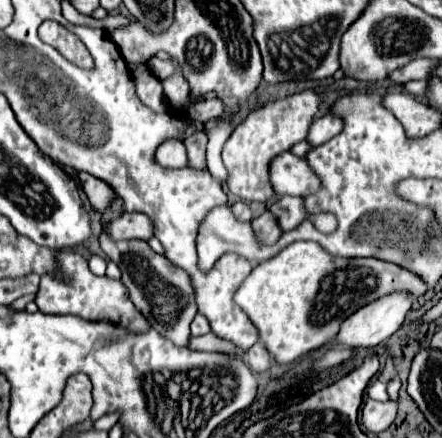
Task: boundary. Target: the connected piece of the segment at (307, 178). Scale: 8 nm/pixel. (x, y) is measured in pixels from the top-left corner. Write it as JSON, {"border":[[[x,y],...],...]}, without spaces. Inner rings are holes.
{"border":[[[289,151],[271,161],[271,185],[277,195],[297,197],[307,197],[321,187],[317,173],[309,167],[307,159],[295,157]]]}

